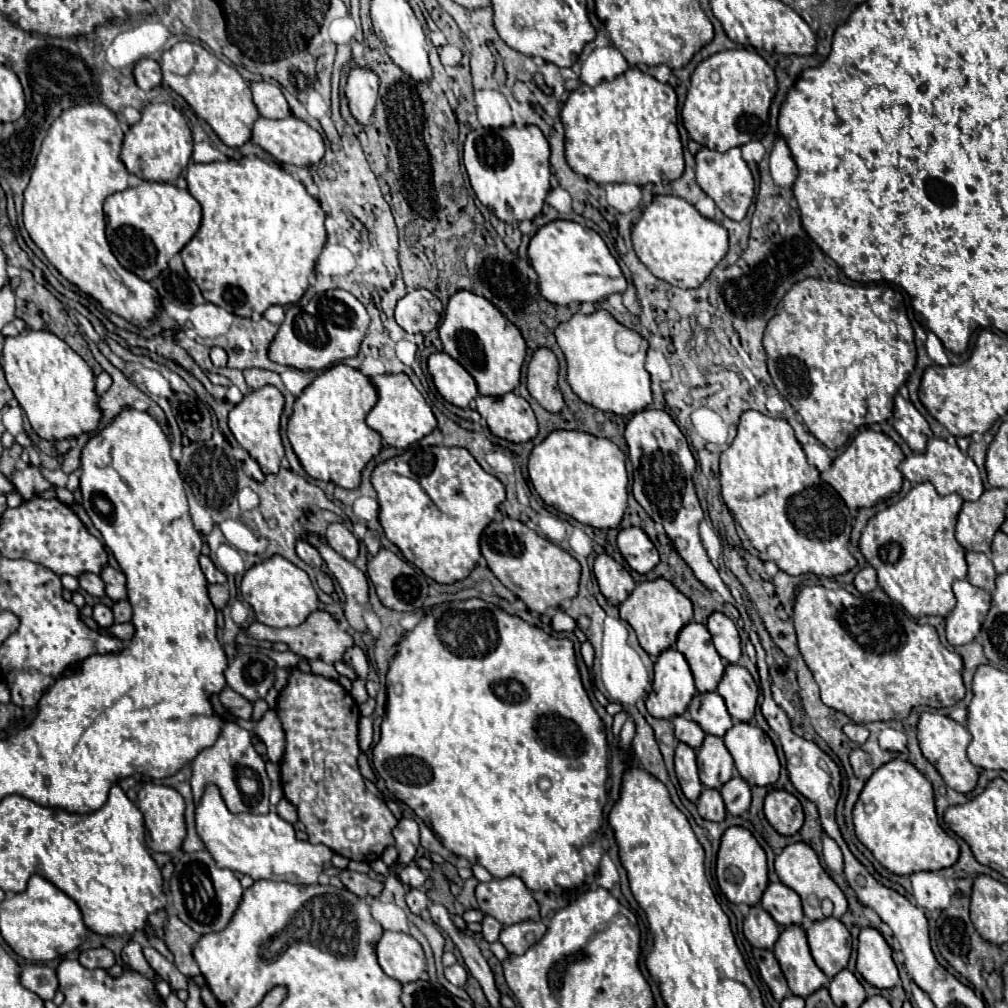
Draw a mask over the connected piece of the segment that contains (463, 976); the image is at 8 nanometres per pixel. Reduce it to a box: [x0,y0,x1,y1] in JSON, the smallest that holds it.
[445,963,467,987]

